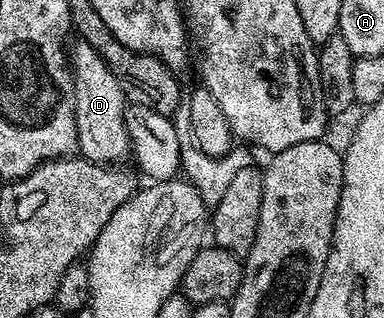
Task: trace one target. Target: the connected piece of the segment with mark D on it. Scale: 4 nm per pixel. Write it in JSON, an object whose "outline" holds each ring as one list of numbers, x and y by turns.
{"outline":[[79,40,70,47,69,65,75,81,75,123,77,124,77,150,91,162,104,164,122,163,130,155,131,142,125,124,127,107,126,91,105,60,97,56,95,49]]}

